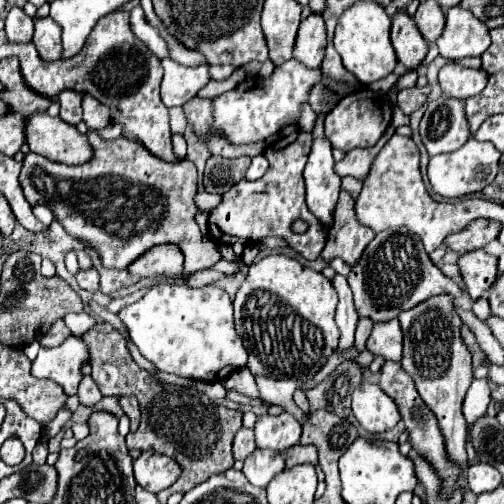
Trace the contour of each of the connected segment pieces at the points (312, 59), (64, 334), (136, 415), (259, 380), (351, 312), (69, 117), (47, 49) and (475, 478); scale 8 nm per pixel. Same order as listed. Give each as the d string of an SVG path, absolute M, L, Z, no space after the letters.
M310 14L302 20L296 46L294 46L294 58L304 62L310 68L320 68L326 48L326 26L320 14Z
M56 320L56 322L52 324L52 328L48 330L46 338L40 340L40 344L42 344L42 346L56 346L56 344L62 344L68 336L70 336L68 326L66 326L62 320Z
M122 396L120 406L122 406L124 414L130 418L130 432L136 432L138 422L140 422L140 406L138 406L136 396Z
M256 376L256 386L262 394L262 398L270 404L280 404L284 406L284 410L292 412L300 422L306 420L306 414L294 404L292 394L298 388L298 382L292 378L264 378L264 376Z
M336 274L332 284L334 284L334 288L336 288L338 296L340 296L338 310L336 310L336 324L338 324L340 332L342 332L338 350L348 350L348 348L354 346L354 330L356 330L356 322L358 322L358 312L354 308L352 290L350 290L346 278Z
M64 90L58 96L60 102L60 118L72 126L78 126L82 120L82 96L72 90Z
M50 18L34 20L34 46L42 60L52 62L60 58L60 28Z
M476 462L468 470L468 484L474 494L492 492L492 488L496 488L500 482L502 482L500 472L488 462Z

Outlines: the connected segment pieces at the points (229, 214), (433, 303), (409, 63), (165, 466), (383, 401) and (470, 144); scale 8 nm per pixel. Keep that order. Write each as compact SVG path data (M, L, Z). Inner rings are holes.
M294 130L292 134L270 144L264 152L266 160L270 162L266 174L256 182L240 180L226 194L222 194L222 202L210 212L208 236L216 244L226 244L226 246L234 242L254 244L254 242L260 242L262 238L278 236L286 240L288 246L298 254L302 254L306 260L316 260L326 244L326 230L316 220L316 216L312 216L312 212L308 212L306 208L304 178L302 178L302 170L310 154L312 140L314 140L312 134L304 130ZM298 218L310 224L306 234L294 234L290 230L290 224Z
M440 294L416 304L398 316L404 332L402 368L414 378L424 404L436 414L446 438L446 450L452 462L466 468L466 420L462 416L462 398L472 382L472 356L460 338L462 322L456 318L452 296Z
M398 12L392 18L392 44L398 62L406 70L416 70L428 54L428 42L420 36L420 30L406 12Z
M144 450L134 460L134 478L148 492L158 494L160 490L166 490L178 480L178 476L180 466L172 458L156 454L154 450Z
M362 382L352 392L352 412L360 426L372 434L390 430L400 420L394 400L372 382Z
M470 138L462 148L454 150L450 154L438 154L438 156L430 158L428 178L430 178L430 184L436 194L440 194L444 198L460 198L460 196L466 196L472 192L482 192L482 188L486 188L496 178L498 160L500 160L500 152L496 150L494 144L478 142L478 140Z

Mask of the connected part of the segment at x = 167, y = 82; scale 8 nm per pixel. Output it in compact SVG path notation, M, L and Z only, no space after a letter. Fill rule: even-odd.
M162 60L164 78L162 78L162 102L166 108L182 106L196 92L208 84L208 66L200 68L184 68L174 60Z

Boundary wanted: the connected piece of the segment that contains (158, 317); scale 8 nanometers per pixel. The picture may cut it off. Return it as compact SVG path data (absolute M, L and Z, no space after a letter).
M158 284L138 302L122 308L118 316L128 328L130 340L138 346L140 354L162 372L192 380L220 382L248 364L248 352L234 328L232 300L218 286L188 288Z

